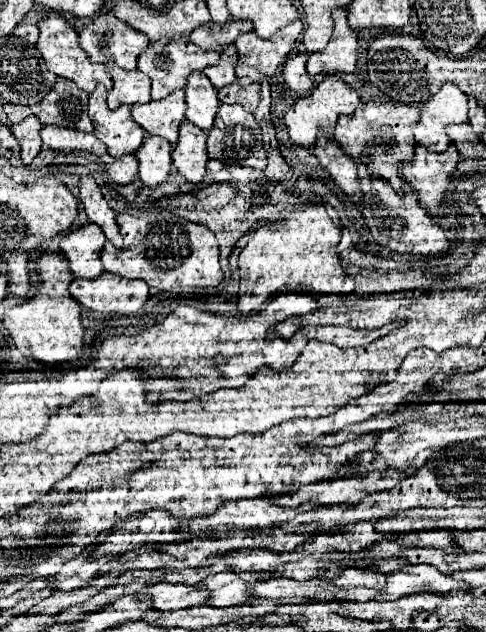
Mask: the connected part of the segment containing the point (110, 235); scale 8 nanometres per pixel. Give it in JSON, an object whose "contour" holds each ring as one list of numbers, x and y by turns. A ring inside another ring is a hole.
{"contour":[[91,175,81,177,79,183,79,197,83,201,83,207,87,211,87,217,91,223,97,223,105,237,117,245,123,247,123,235,119,233,119,225,115,221,115,211,107,205,107,201,103,199,103,193,99,191,99,185,95,183,95,179]]}

